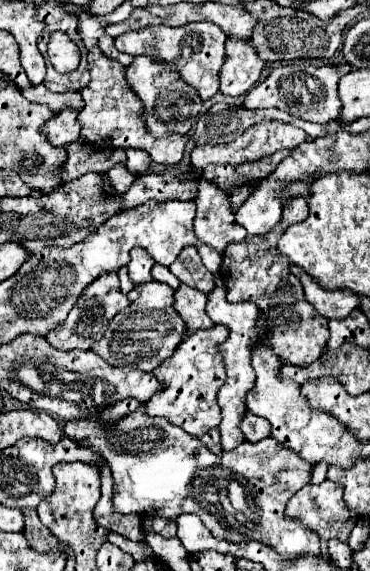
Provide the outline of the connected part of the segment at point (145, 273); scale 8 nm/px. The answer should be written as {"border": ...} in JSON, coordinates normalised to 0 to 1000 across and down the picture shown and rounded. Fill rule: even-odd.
{"border":[[[368,433],[357,436],[357,457],[346,461],[346,478],[351,478],[351,489],[373,499],[373,496],[389,496],[389,492],[411,492],[411,450],[400,450],[400,443],[389,443],[389,436]]]}

